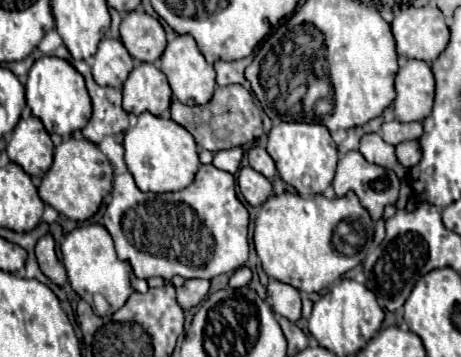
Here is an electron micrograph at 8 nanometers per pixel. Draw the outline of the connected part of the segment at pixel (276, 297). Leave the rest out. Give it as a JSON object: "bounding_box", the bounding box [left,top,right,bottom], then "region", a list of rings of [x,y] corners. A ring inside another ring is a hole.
{"bounding_box":[266,280,302,322],"region":[[[278,280],[268,282],[268,296],[266,302],[272,306],[274,314],[288,318],[290,322],[298,322],[302,316],[302,302],[300,292],[288,284],[282,284]]]}

